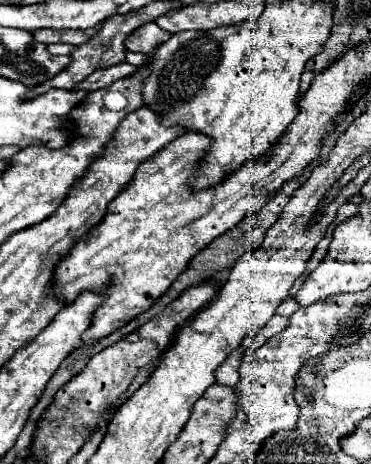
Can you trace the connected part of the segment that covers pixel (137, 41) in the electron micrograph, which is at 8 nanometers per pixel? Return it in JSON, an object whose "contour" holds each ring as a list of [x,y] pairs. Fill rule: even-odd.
{"contour":[[[156,22],[140,26],[136,32],[132,32],[126,40],[126,48],[130,52],[142,52],[142,54],[154,54],[154,50],[164,44],[172,34],[162,30]]]}

